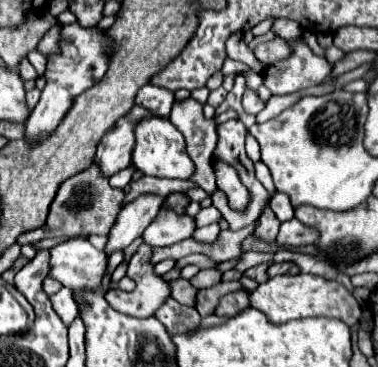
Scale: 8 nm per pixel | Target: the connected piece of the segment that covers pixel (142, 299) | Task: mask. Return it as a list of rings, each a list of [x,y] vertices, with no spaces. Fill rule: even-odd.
[[[143,243],[137,249],[137,253],[131,257],[127,275],[137,283],[137,287],[131,293],[109,291],[105,295],[105,299],[115,311],[145,319],[145,317],[151,317],[171,295],[169,281],[165,281],[153,271],[151,253],[152,247]]]

